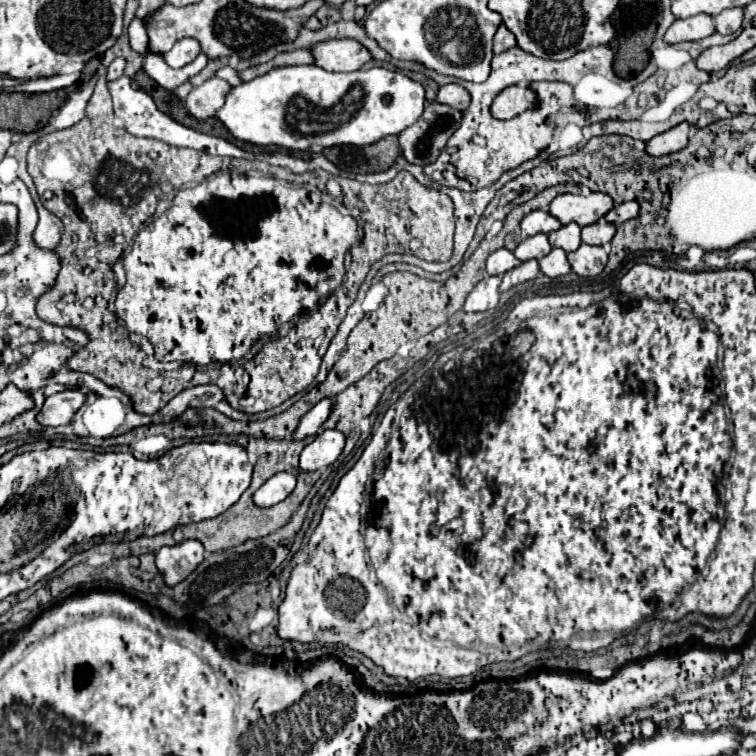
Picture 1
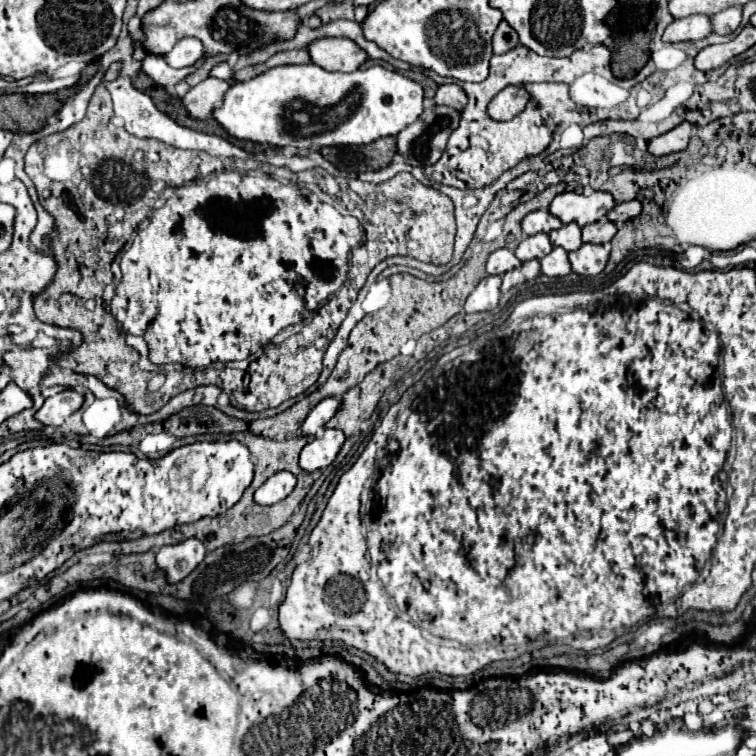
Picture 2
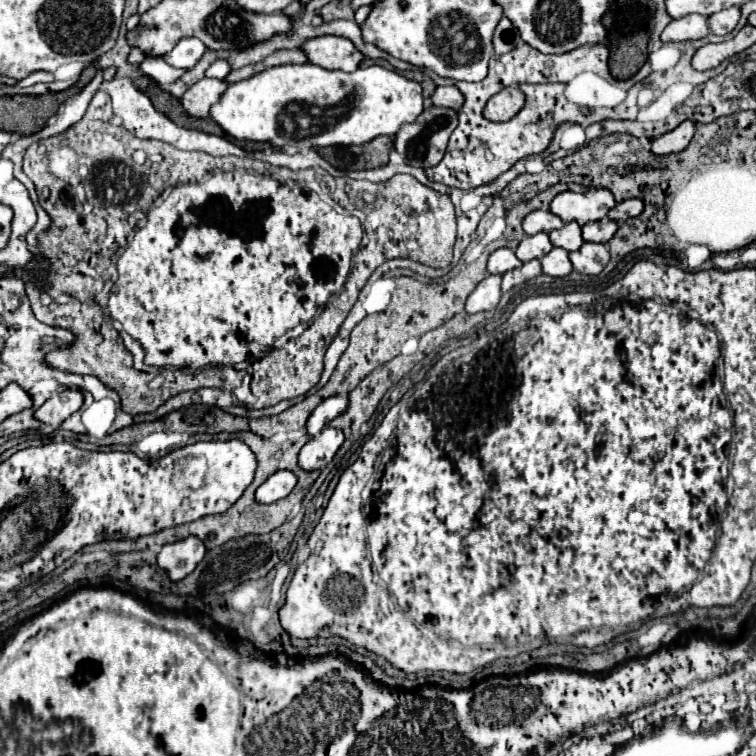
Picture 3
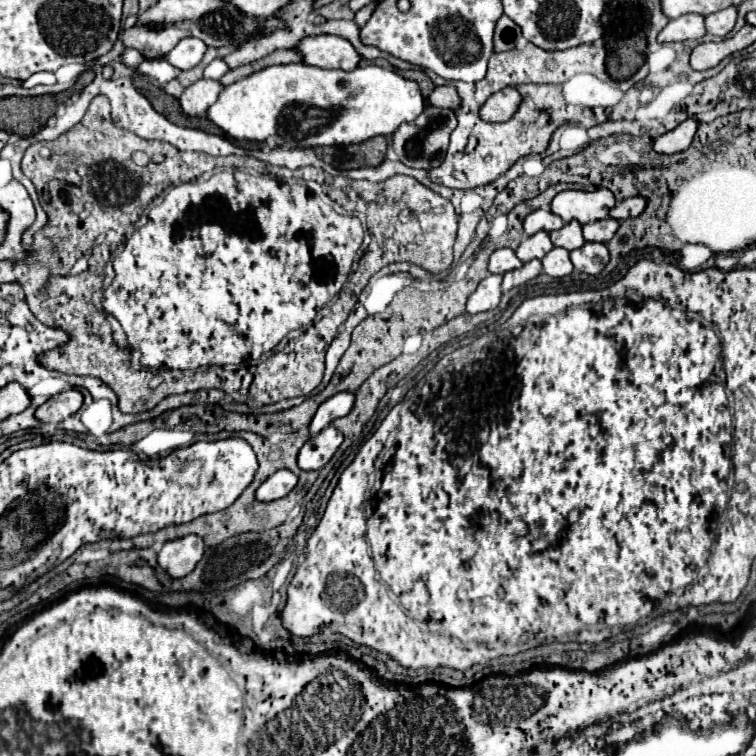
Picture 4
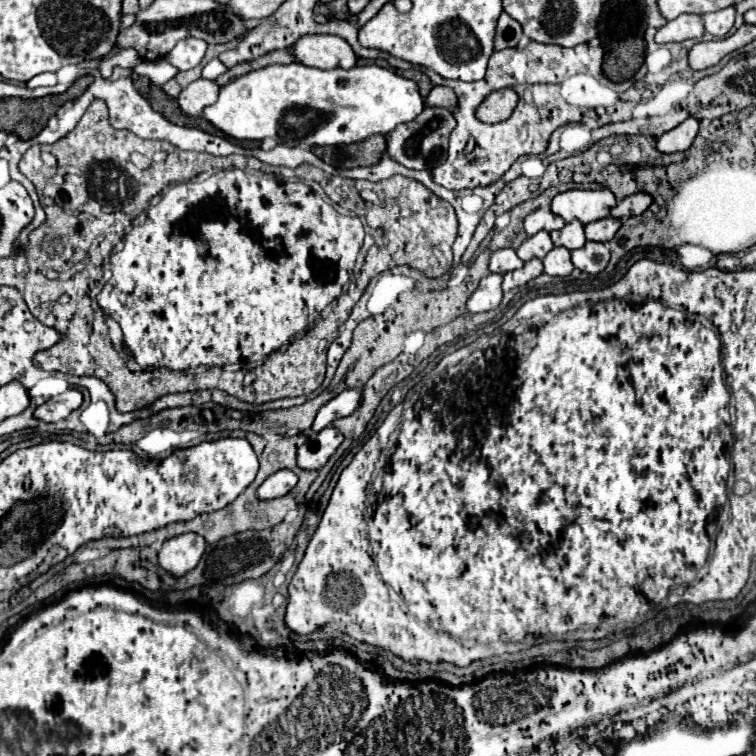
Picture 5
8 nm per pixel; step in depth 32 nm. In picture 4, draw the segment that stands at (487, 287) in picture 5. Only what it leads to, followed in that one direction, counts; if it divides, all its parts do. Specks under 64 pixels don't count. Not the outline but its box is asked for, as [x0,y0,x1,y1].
[466,274,502,314]

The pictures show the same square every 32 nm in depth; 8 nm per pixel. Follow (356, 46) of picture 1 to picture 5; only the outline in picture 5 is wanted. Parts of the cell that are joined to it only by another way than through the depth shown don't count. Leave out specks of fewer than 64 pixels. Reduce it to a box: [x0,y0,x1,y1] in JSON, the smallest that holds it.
[292,36,358,70]

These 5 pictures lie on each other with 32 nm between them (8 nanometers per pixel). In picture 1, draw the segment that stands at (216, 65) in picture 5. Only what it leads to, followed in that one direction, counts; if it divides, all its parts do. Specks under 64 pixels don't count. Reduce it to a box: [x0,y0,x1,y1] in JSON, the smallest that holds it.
[216,66,242,86]

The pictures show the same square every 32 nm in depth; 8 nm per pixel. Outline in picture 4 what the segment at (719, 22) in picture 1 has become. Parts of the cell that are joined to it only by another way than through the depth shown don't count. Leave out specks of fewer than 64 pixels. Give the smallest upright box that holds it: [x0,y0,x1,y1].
[706,6,738,38]

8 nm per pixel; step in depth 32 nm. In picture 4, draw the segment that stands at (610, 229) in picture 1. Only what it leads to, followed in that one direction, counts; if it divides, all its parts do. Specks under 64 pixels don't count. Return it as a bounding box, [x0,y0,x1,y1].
[584,218,620,242]

